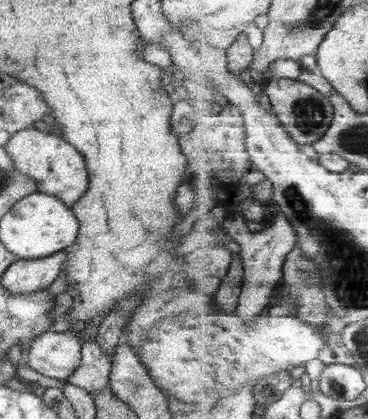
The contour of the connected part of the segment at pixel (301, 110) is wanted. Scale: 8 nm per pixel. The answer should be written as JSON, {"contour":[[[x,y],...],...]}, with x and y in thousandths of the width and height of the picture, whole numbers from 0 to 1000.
{"contour":[[[761,181],[726,184],[720,217],[734,236],[736,265],[758,279],[793,332],[813,344],[848,346],[883,327],[910,282],[910,255],[891,229],[807,189]]]}

